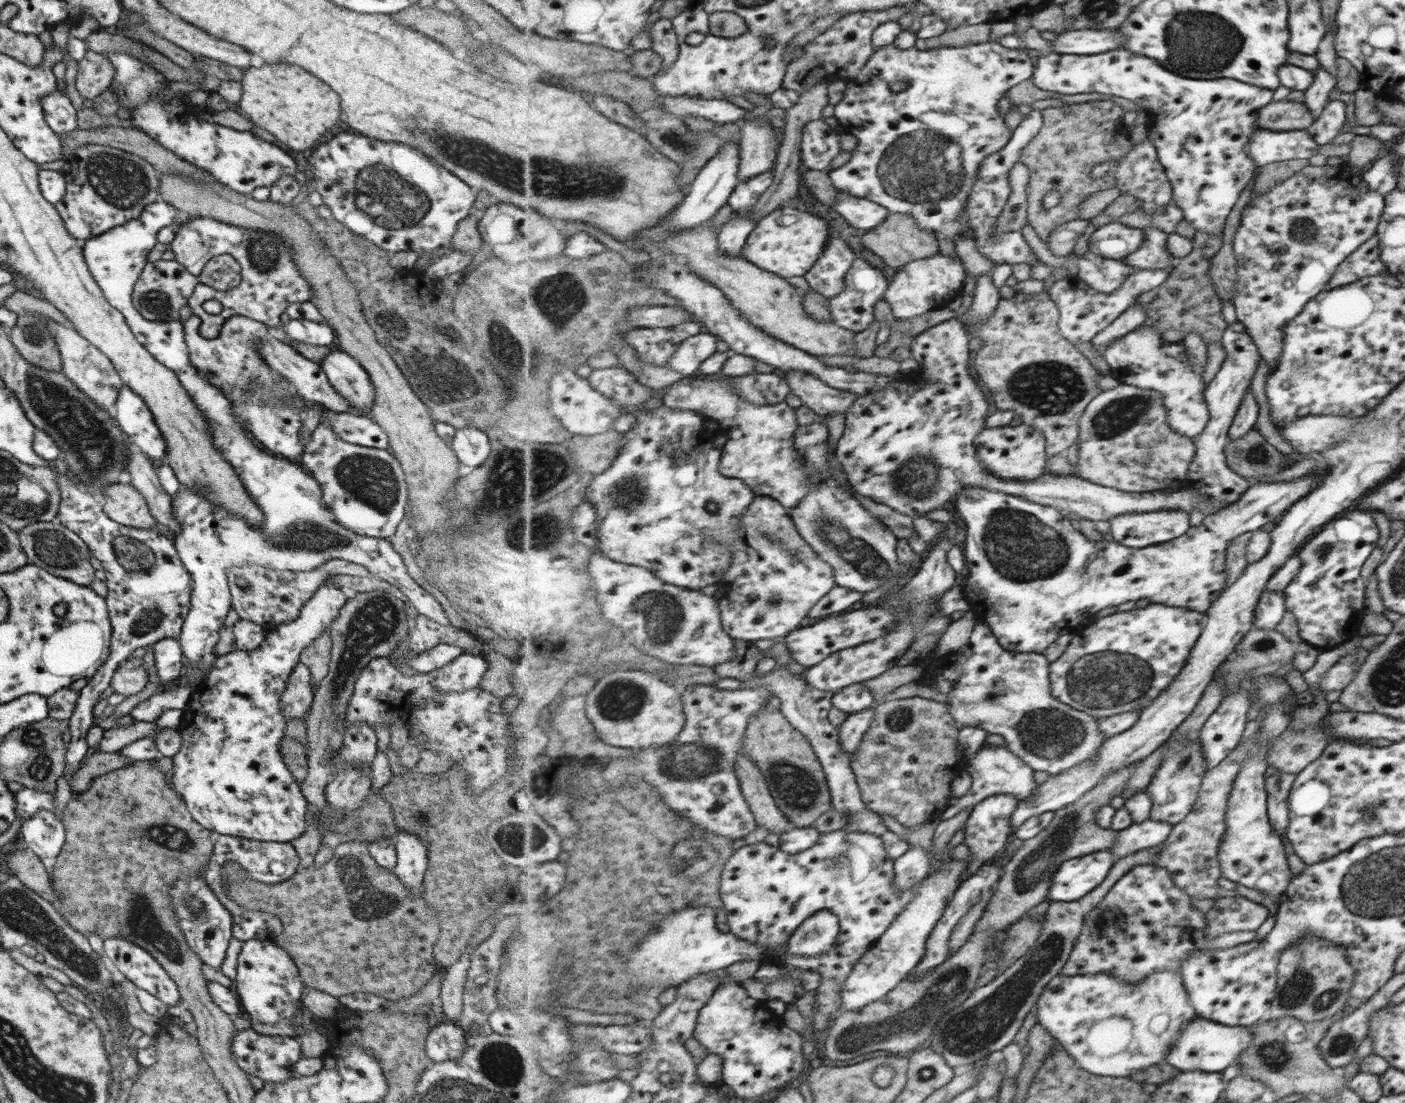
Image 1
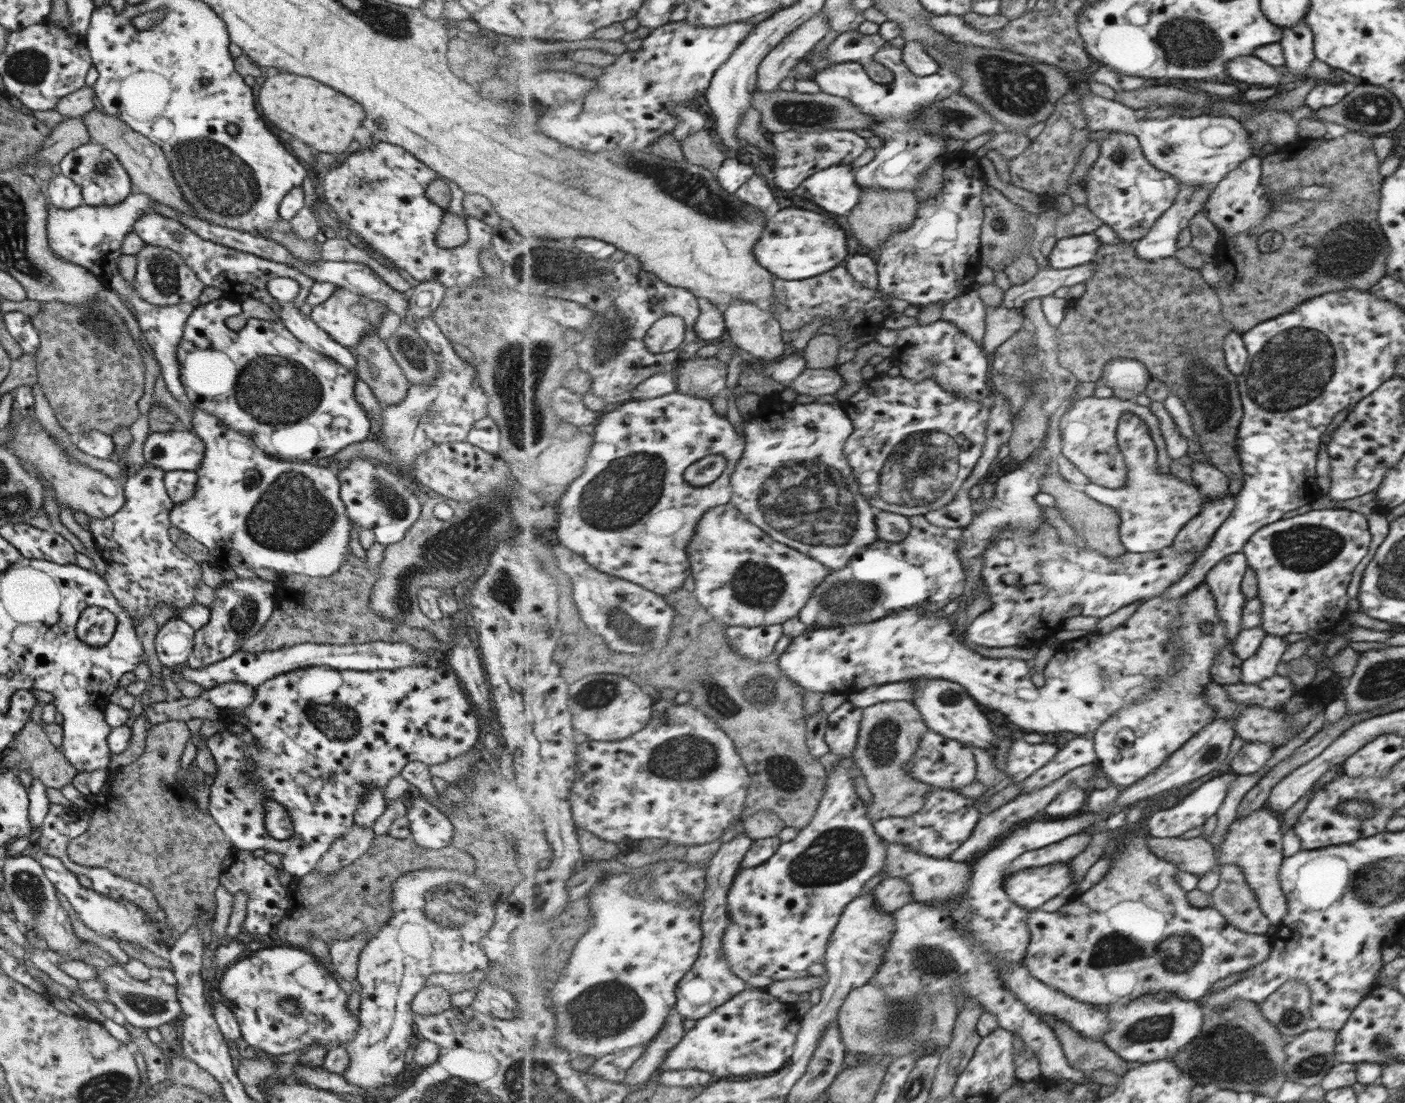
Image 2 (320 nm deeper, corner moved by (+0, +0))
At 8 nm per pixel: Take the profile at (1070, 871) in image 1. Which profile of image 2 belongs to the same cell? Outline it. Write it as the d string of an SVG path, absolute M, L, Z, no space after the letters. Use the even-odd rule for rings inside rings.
M1055 863L1021 870L1005 884L1007 895L1015 904L1025 909L1036 910L1053 898L1071 892L1070 863Z

